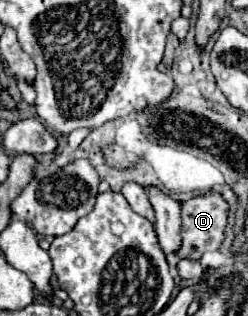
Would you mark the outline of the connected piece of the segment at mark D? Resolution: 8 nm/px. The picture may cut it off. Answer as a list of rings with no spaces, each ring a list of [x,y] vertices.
[[[220,194],[198,196],[182,204],[182,248],[178,258],[198,260],[206,250],[218,250],[224,240],[228,204]]]

